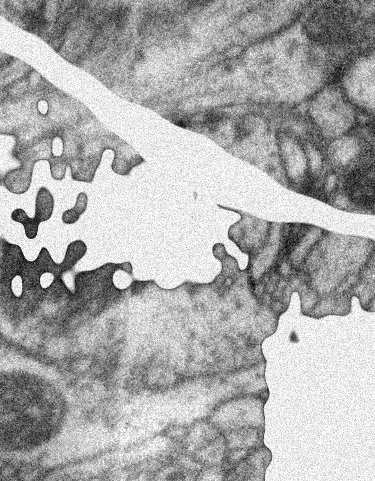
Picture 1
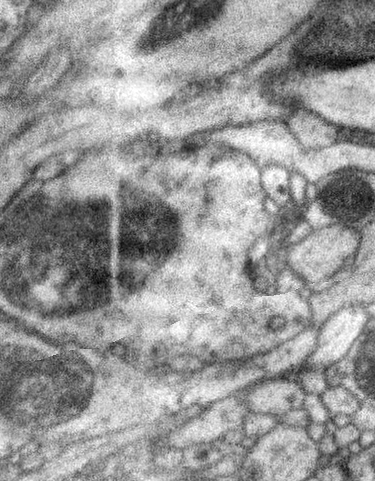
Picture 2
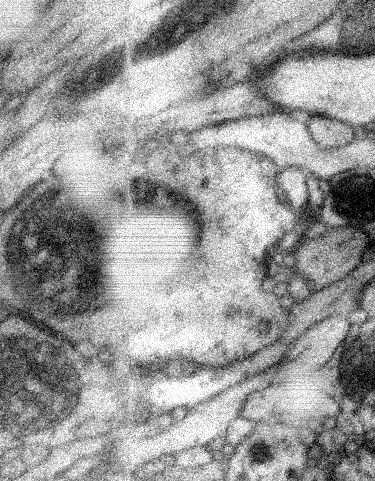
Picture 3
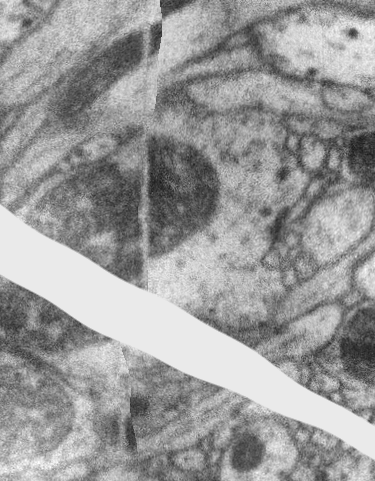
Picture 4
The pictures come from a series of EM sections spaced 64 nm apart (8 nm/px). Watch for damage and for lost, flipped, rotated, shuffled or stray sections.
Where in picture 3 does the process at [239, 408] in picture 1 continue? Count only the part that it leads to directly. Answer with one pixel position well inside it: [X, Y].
[267, 405]

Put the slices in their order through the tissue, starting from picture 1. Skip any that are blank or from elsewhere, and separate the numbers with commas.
1, 2, 3, 4

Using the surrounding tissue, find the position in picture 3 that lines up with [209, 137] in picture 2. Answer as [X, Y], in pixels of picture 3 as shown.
[223, 134]

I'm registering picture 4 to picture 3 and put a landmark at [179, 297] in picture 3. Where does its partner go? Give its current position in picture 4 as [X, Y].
[193, 259]

